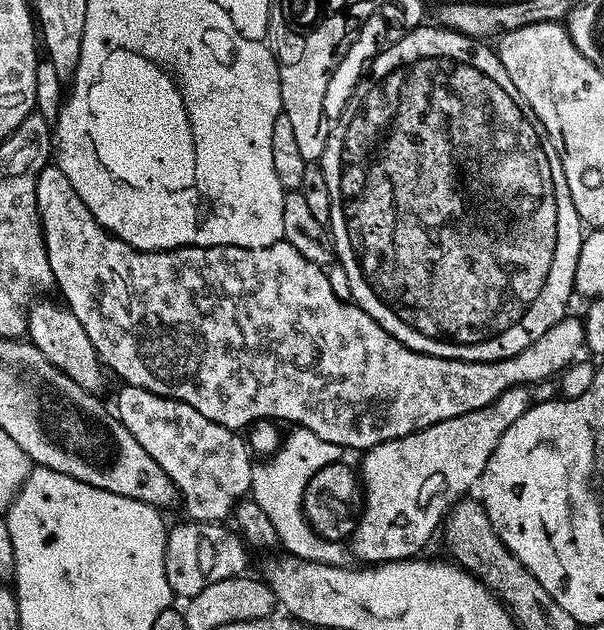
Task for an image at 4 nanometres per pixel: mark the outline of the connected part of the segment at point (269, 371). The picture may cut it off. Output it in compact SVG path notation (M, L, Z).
M46 166L36 178L36 205L40 208L40 222L44 225L44 242L48 246L48 261L52 271L52 279L64 295L63 301L72 311L74 318L86 330L90 342L96 348L96 354L105 365L108 364L121 376L124 384L142 386L160 396L169 396L175 400L186 402L186 406L194 406L198 414L205 415L214 422L233 430L247 429L257 420L282 422L289 420L289 425L309 428L318 438L331 444L339 444L341 449L360 448L367 450L387 440L398 440L423 428L445 422L450 418L480 410L493 403L506 390L516 385L533 386L539 380L548 380L555 372L560 372L576 355L580 348L585 347L584 322L579 315L557 319L546 334L534 341L526 350L514 354L505 360L447 360L437 356L427 356L406 347L398 338L394 338L370 314L366 314L354 302L339 301L330 288L328 273L312 260L307 260L287 239L281 238L277 244L253 246L251 248L227 248L219 244L213 248L169 248L167 250L141 250L139 247L119 240L117 236L107 232L90 214L86 202L78 198L74 186L70 186L70 178L62 174L55 166Z

